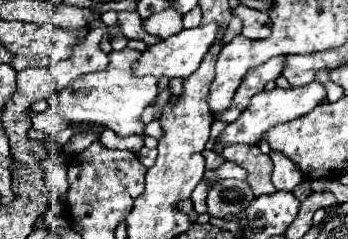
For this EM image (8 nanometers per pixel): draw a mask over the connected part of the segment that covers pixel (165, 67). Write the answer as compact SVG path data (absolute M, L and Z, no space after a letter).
M206 24L206 26L196 26L196 28L184 28L182 32L150 46L144 50L142 58L138 60L138 64L134 64L134 72L136 76L144 76L144 74L152 74L156 78L188 78L202 62L202 58L206 56L206 50L210 50L210 46L214 44L216 38L220 38L220 34L224 32L224 28L220 24Z

